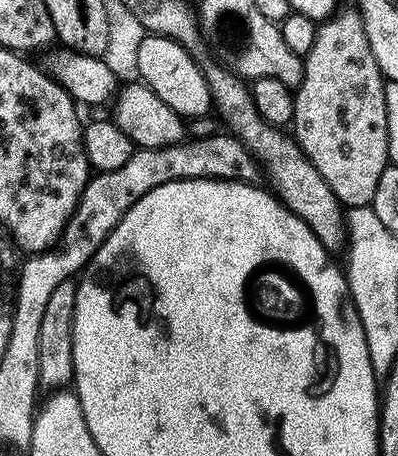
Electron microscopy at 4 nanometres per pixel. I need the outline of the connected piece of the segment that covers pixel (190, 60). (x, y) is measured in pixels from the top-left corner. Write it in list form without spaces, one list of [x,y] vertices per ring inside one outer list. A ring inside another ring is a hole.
[[[149,33],[139,47],[138,59],[140,82],[150,87],[159,97],[159,101],[171,105],[177,115],[191,120],[210,114],[209,86],[202,64],[187,49],[183,49],[183,45],[179,45],[174,39]]]

